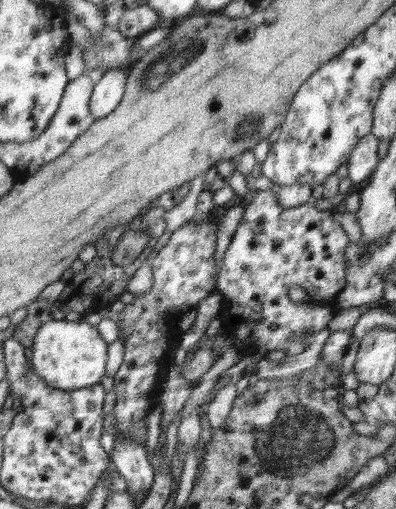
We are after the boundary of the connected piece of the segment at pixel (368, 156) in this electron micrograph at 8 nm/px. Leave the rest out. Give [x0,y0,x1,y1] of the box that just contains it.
[347,133,379,188]

